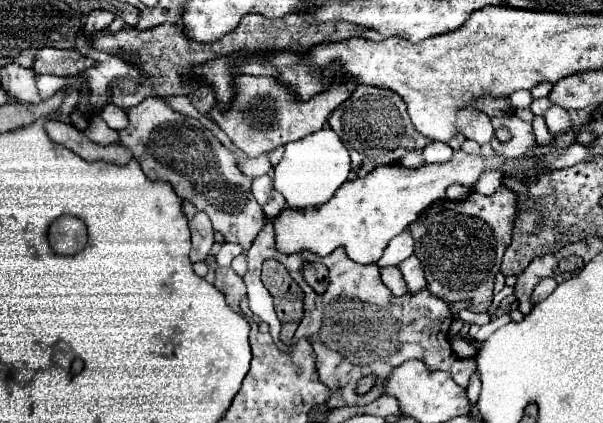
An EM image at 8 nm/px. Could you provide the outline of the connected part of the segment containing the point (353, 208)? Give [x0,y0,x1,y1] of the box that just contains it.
[274,151,546,265]

